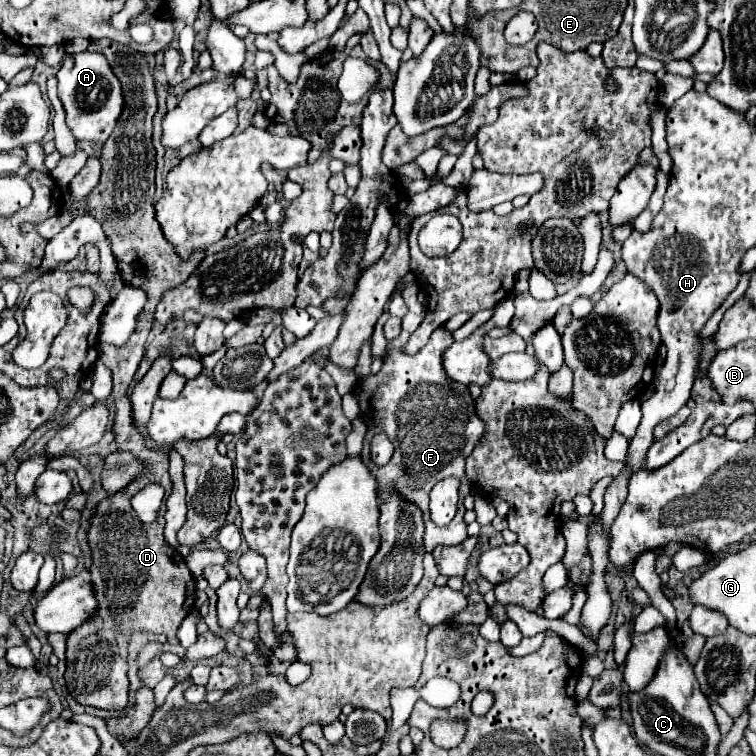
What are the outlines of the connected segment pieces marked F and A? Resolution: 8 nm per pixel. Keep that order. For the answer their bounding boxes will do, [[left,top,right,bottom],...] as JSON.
[[353,313,485,551],[57,51,123,145]]

